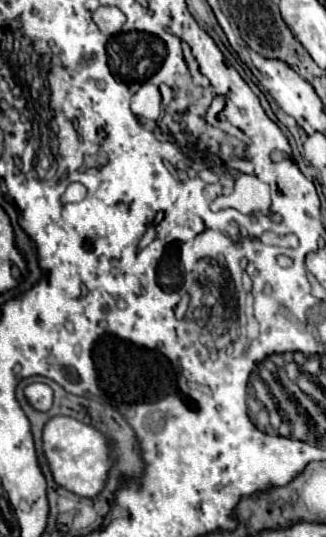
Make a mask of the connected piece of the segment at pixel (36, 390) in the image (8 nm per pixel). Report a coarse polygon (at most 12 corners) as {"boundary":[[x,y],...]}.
{"boundary":[[31,383],[23,393],[35,411],[49,411],[53,389]]}

